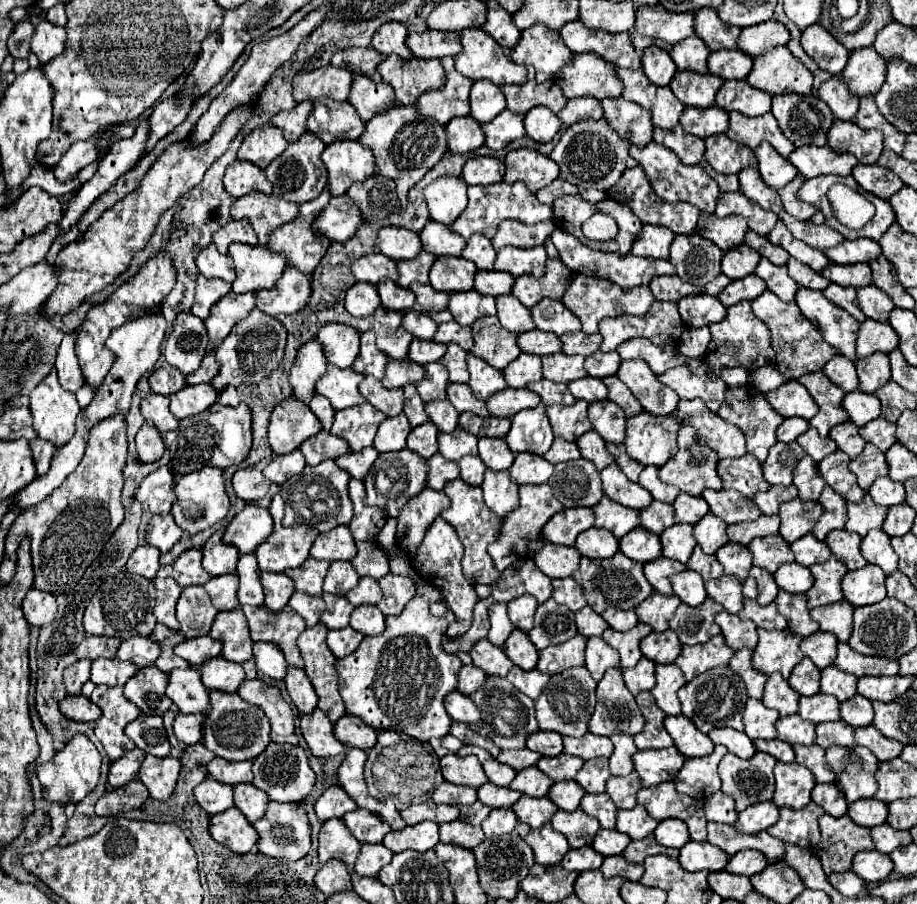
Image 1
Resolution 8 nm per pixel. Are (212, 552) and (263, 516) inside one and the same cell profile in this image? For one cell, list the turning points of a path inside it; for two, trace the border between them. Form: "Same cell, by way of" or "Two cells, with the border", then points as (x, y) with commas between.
Two cells, with the border (222, 536), (222, 540), (227, 545), (234, 545), (235, 547), (237, 547), (241, 555)

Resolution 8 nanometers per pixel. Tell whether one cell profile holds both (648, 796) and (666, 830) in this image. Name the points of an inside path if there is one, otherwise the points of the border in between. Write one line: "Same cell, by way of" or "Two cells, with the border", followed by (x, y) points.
Two cells, with the border (658, 822), (670, 818), (681, 819), (681, 821), (684, 821), (685, 825), (687, 825), (688, 827), (690, 833), (690, 840)

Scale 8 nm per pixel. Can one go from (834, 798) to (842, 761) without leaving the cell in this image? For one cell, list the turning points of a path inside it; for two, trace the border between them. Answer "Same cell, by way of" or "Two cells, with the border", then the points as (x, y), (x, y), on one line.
Two cells, with the border (835, 782), (837, 784), (837, 787), (841, 789), (841, 791), (843, 791), (846, 800), (850, 804)

